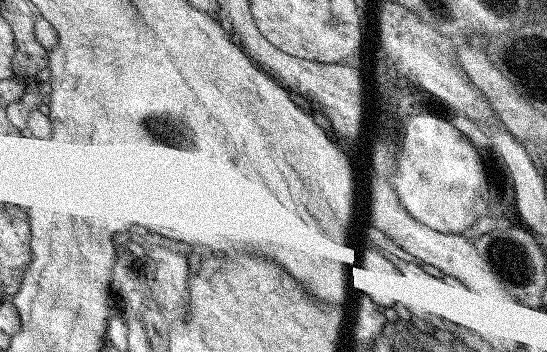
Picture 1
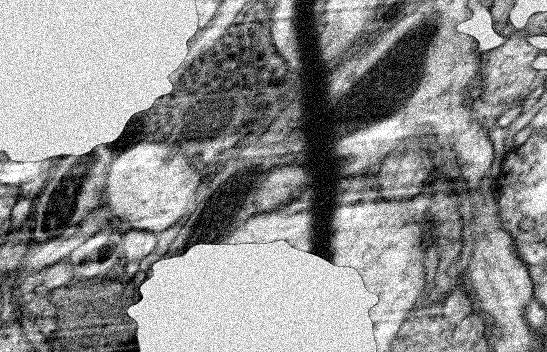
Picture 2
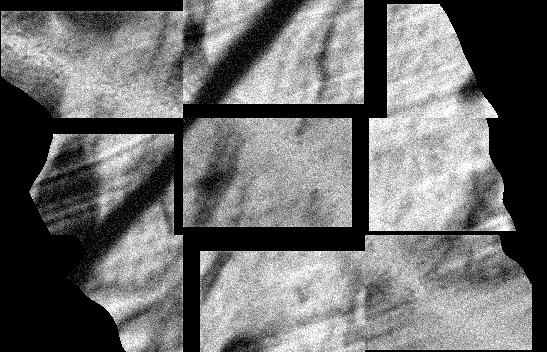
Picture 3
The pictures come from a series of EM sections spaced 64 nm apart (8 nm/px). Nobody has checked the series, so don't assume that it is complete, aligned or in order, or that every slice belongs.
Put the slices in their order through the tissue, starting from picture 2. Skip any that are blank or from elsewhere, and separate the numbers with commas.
2, 3, 1

